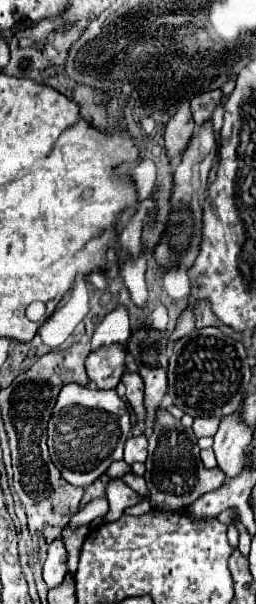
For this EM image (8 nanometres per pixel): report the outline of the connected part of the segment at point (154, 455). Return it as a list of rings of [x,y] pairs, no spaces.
[[[158,408],[154,418],[154,430],[148,436],[148,458],[146,458],[146,484],[150,490],[150,504],[156,510],[182,510],[196,502],[202,492],[216,490],[224,484],[226,474],[216,466],[208,470],[200,460],[198,440],[192,428],[184,428],[168,410]]]

